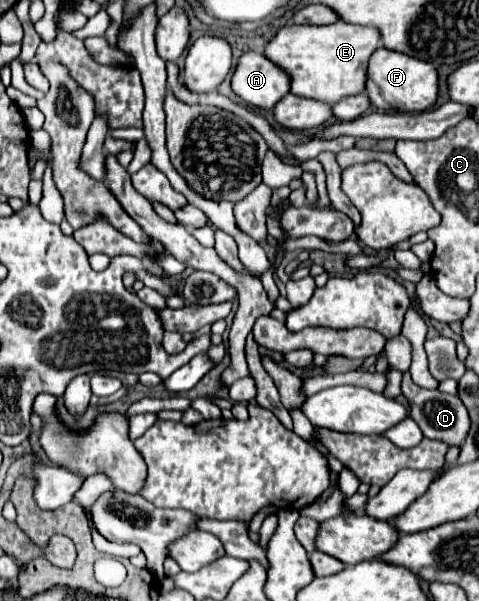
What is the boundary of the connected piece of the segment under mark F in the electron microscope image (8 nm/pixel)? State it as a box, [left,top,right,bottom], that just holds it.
[365,47,437,111]

